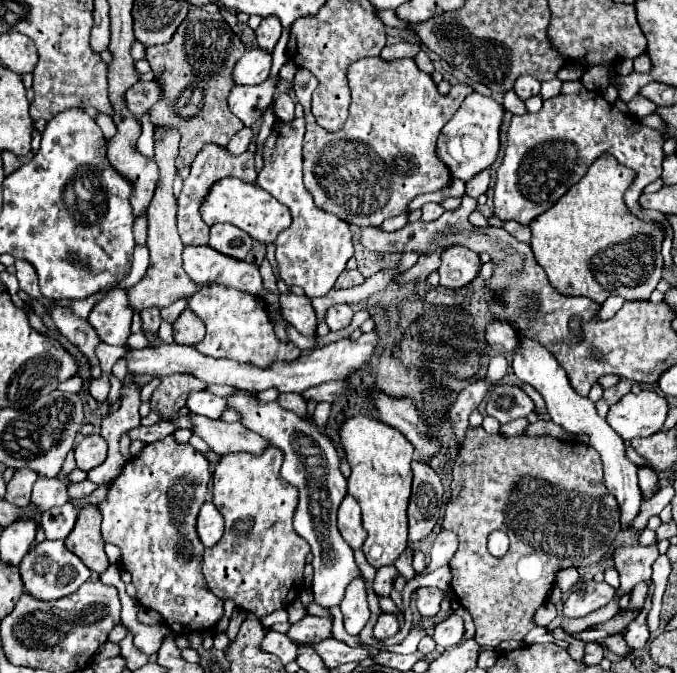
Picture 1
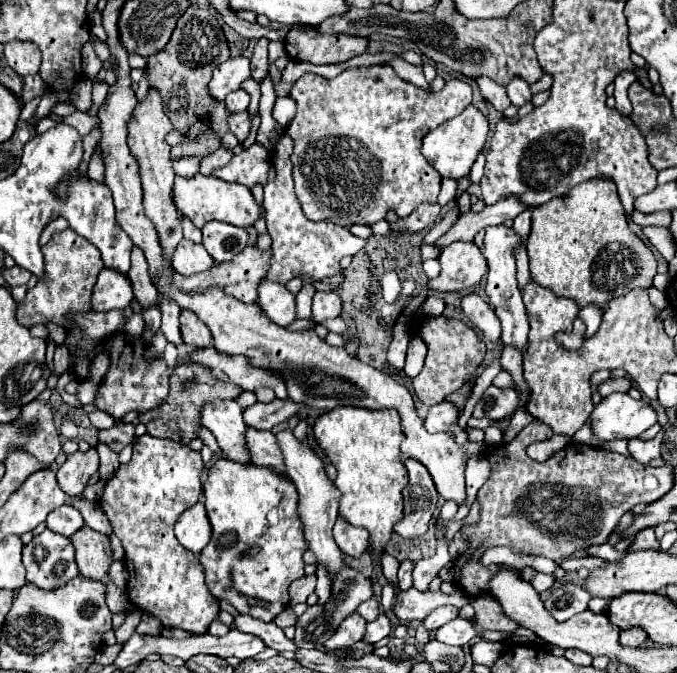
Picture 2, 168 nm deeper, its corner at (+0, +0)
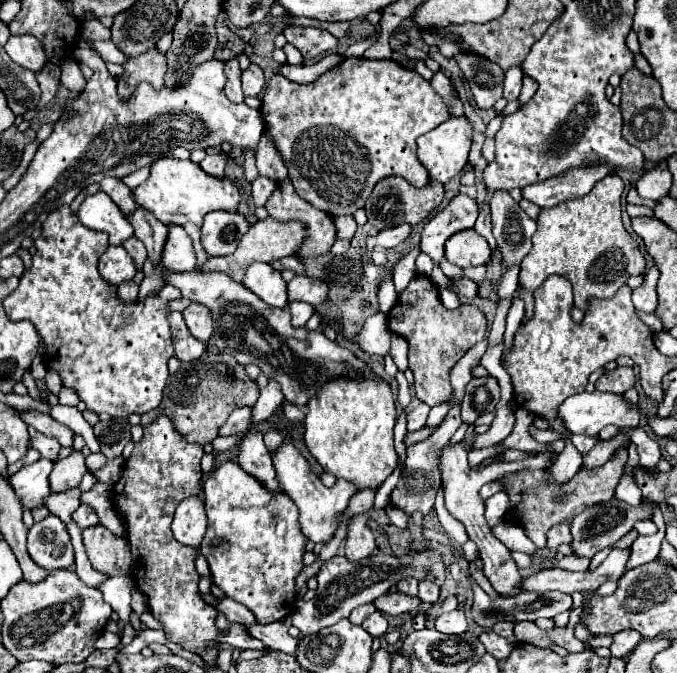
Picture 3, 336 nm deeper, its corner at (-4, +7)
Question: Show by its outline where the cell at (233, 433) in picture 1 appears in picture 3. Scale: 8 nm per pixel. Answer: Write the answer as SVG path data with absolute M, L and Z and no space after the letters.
M293 442L281 444L281 448L273 454L273 464L275 464L277 478L283 484L285 494L295 502L295 506L299 510L299 524L301 524L301 530L307 536L307 540L311 540L315 544L329 542L337 530L335 516L339 516L339 512L343 512L347 508L351 496L355 494L355 484L351 484L347 480L339 480L339 484L335 484L333 488L323 486L321 480L309 470L307 460L293 446Z

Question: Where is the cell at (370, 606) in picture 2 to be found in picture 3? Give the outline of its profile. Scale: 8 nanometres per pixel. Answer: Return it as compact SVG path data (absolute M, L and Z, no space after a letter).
M363 604L363 606L359 606L359 608L355 608L355 612L351 612L351 616L349 616L349 622L351 624L361 624L369 614L373 614L375 612L375 608L373 608L373 604Z

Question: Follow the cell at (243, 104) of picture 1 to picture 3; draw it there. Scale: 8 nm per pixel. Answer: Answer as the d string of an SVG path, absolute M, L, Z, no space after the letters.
M229 58L225 62L227 68L227 84L225 84L225 94L231 102L243 102L243 90L241 90L241 68L237 58Z

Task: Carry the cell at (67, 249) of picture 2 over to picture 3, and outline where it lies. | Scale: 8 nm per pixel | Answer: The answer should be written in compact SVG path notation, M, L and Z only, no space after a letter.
M61 204L59 208L55 208L55 212L51 212L47 216L47 220L43 222L43 228L41 228L41 236L35 240L35 254L33 254L33 264L31 268L25 268L23 276L19 278L19 286L3 300L3 308L5 308L5 314L11 318L11 320L31 320L45 344L45 354L43 354L43 364L47 370L53 370L61 376L61 382L63 386L71 388L77 392L77 396L87 404L89 410L101 414L101 412L107 412L109 416L115 416L115 418L127 418L131 414L145 414L153 408L159 406L161 398L163 398L163 388L165 388L165 382L167 382L167 376L169 376L169 370L167 370L167 362L169 358L173 356L173 342L171 342L171 328L169 328L169 314L171 314L171 308L169 308L169 302L163 302L159 296L147 296L145 300L135 300L133 304L125 304L119 300L119 294L117 294L117 288L111 288L111 284L107 284L101 276L99 276L99 270L97 270L97 260L99 256L103 254L103 250L109 246L107 242L107 234L105 232L91 232L91 228L83 228L83 224L79 224L79 218L77 214L67 206L67 204Z

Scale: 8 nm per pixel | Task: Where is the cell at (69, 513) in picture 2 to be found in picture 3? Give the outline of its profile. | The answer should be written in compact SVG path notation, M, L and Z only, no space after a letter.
M79 506L75 512L73 512L73 520L77 522L77 526L81 528L81 530L85 530L87 526L95 526L95 524L99 524L99 518L97 518L97 514L95 514L95 510L93 508L89 508L89 506Z

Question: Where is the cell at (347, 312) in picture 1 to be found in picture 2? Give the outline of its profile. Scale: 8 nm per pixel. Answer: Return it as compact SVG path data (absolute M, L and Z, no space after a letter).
M317 291L313 297L313 321L321 323L325 319L335 319L343 311L341 297L337 293L321 293Z

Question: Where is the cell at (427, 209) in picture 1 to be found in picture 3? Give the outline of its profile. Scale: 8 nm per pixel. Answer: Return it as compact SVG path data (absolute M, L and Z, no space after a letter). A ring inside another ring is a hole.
M389 176L389 178L383 178L379 180L379 184L375 184L371 196L365 200L365 212L367 212L367 222L371 226L375 226L377 230L385 230L385 228L391 228L391 226L397 226L397 224L419 224L419 222L425 222L441 204L443 200L443 184L439 184L437 180L431 180L423 186L423 188L415 188L411 184L407 184L407 180L403 180L401 176ZM387 200L387 206L389 206L389 214L387 218L381 216L381 206L383 202Z

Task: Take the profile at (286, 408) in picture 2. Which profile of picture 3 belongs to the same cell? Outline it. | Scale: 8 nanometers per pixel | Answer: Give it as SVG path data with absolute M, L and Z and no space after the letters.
M237 408L231 412L229 420L223 424L223 428L219 428L217 436L231 436L231 434L239 434L249 426L249 418L251 418L251 408Z

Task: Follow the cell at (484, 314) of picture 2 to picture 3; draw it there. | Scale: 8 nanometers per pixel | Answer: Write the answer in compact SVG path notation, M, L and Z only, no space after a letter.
M449 278L449 280L451 280L451 286L455 286L453 292L465 296L467 300L473 300L477 296L477 284L473 280L469 278Z

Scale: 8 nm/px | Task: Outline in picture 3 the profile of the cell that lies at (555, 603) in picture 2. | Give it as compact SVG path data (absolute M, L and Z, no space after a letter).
M473 584L473 604L471 604L471 612L469 612L469 620L473 620L475 624L479 624L485 630L491 630L491 626L497 620L505 620L505 622L521 622L521 620L529 620L535 622L537 618L553 618L565 610L571 608L571 596L563 594L563 592L521 592L521 596L509 596L503 598L499 596L497 600L491 600L477 584Z

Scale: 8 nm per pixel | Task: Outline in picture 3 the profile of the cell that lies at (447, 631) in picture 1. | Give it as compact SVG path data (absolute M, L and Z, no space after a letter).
M461 610L441 614L435 620L435 630L443 632L443 634L463 634L467 630L467 618Z

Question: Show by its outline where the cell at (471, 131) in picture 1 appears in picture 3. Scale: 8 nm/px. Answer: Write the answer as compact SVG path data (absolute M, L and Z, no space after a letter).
M449 118L419 136L417 158L433 180L449 182L469 160L473 128L467 118Z

